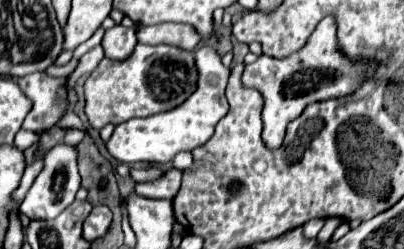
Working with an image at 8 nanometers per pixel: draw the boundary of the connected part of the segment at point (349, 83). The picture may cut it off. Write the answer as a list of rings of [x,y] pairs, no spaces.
[[[327,16],[325,20],[319,22],[311,38],[307,40],[307,46],[303,46],[299,52],[291,54],[289,58],[271,58],[271,56],[261,56],[253,64],[245,66],[243,72],[243,84],[247,88],[255,88],[261,92],[265,104],[263,104],[263,142],[267,148],[279,148],[285,138],[285,128],[287,124],[299,116],[299,112],[319,100],[329,100],[329,98],[339,98],[357,88],[359,78],[363,76],[365,70],[369,70],[367,64],[359,62],[349,62],[341,52],[337,50],[337,38],[335,38],[335,20]]]

